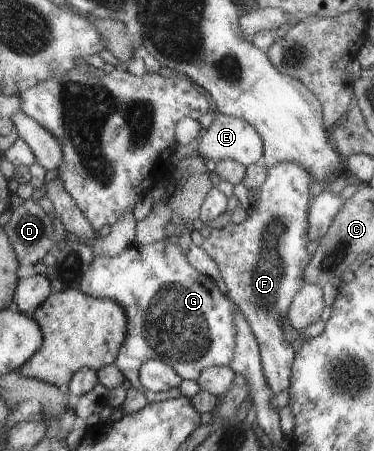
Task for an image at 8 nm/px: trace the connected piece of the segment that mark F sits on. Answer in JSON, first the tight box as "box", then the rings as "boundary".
{"box":[200,161,311,394],"boundary":[[[279,161],[265,168],[265,180],[257,190],[257,201],[247,210],[247,217],[241,223],[229,223],[220,229],[212,228],[203,239],[200,247],[215,263],[221,277],[220,288],[232,300],[236,311],[239,311],[251,333],[257,341],[260,366],[267,387],[274,394],[288,389],[290,384],[291,362],[293,349],[283,337],[281,319],[285,319],[288,305],[303,283],[303,269],[309,263],[310,255],[305,251],[307,245],[307,209],[311,196],[307,194],[311,175],[295,161]]]}

